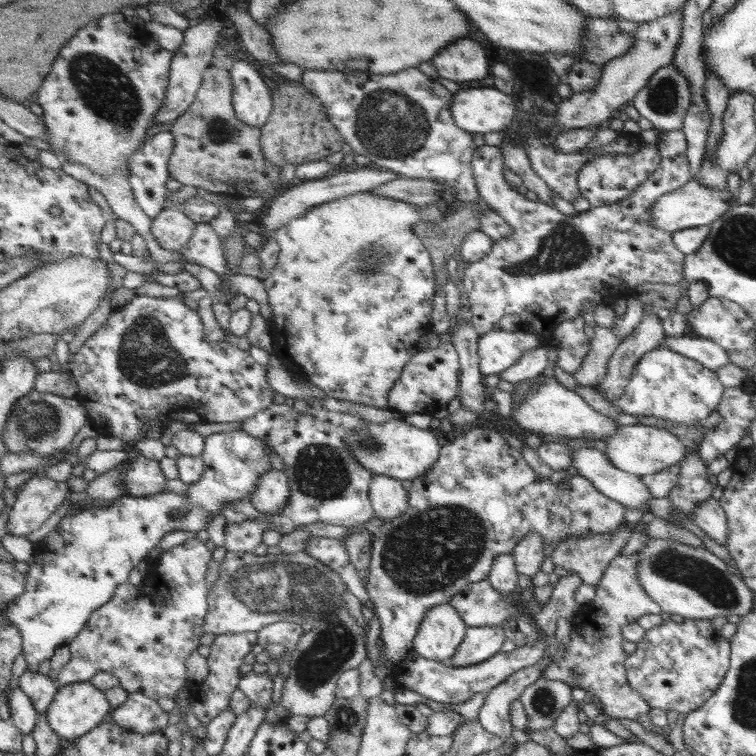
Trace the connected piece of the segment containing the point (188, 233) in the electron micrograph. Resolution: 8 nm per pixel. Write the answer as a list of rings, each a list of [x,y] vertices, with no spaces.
[[[165,208],[153,222],[153,234],[167,250],[181,250],[195,236],[199,224],[179,208]]]

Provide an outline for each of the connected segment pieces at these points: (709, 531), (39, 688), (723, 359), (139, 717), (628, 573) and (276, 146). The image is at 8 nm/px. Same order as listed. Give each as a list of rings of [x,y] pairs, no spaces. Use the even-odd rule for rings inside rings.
[[[709,498],[707,502],[699,504],[695,508],[695,526],[715,544],[727,548],[727,538],[729,538],[729,528],[727,528],[727,518],[723,510],[719,508],[719,502]]]
[[[27,672],[21,676],[21,682],[19,682],[21,690],[27,692],[27,696],[33,698],[33,706],[39,714],[47,716],[51,706],[53,706],[53,700],[59,692],[59,686],[57,682],[53,682],[51,678],[39,674],[39,672]]]
[[[665,338],[665,344],[673,348],[677,354],[683,354],[691,360],[697,360],[699,364],[707,366],[709,370],[717,370],[721,366],[731,364],[729,354],[715,342],[703,340],[703,338]]]
[[[131,692],[129,700],[113,710],[113,722],[131,734],[161,734],[167,728],[167,712],[155,698],[143,692]]]
[[[639,552],[623,556],[615,556],[609,562],[609,568],[605,568],[603,580],[597,584],[597,594],[593,602],[587,602],[587,606],[581,606],[581,610],[573,616],[575,626],[579,628],[579,636],[571,636],[571,644],[567,644],[567,650],[563,650],[553,638],[547,642],[545,656],[547,656],[547,670],[545,680],[561,680],[567,682],[571,688],[577,688],[591,698],[593,694],[599,698],[603,716],[609,716],[613,720],[637,720],[645,726],[653,726],[647,718],[649,706],[645,700],[627,684],[623,662],[627,654],[621,650],[621,632],[619,628],[623,624],[633,624],[643,614],[661,614],[661,608],[657,602],[653,602],[643,586],[639,584]],[[571,670],[581,672],[581,678],[577,682],[571,680]]]
[[[289,80],[289,82],[281,82],[279,88],[275,90],[275,110],[273,110],[269,122],[263,126],[261,142],[263,142],[263,152],[271,162],[275,162],[279,166],[283,166],[287,162],[293,162],[297,166],[297,164],[305,164],[305,162],[319,162],[325,156],[339,152],[343,142],[347,142],[347,140],[337,130],[337,126],[331,122],[323,102],[319,98],[315,98],[311,92],[307,92],[305,86],[297,86],[297,82]]]

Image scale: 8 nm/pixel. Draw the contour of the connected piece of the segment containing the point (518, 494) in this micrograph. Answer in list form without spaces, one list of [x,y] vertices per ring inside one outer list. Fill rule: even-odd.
[[[489,426],[473,428],[461,438],[455,438],[453,442],[443,446],[443,454],[435,468],[413,482],[413,486],[409,488],[409,496],[411,506],[407,508],[407,514],[385,522],[385,526],[381,526],[375,534],[373,558],[369,576],[365,580],[365,588],[369,590],[381,620],[381,640],[387,648],[389,670],[407,660],[429,610],[433,610],[435,606],[447,606],[461,590],[471,584],[489,582],[491,570],[495,570],[495,562],[505,554],[511,556],[517,544],[527,536],[539,534],[543,546],[551,546],[555,550],[563,542],[603,538],[607,534],[619,532],[629,524],[623,518],[625,508],[599,494],[585,478],[575,474],[559,484],[553,484],[549,478],[537,476],[521,460],[519,452],[513,450],[511,444]],[[447,474],[455,480],[455,488],[443,486],[441,476]]]

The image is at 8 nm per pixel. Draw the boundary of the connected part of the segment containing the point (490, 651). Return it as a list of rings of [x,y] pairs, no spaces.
[[[483,626],[483,628],[469,628],[467,638],[459,646],[459,652],[455,654],[449,664],[453,666],[471,666],[485,662],[499,654],[505,642],[505,632],[501,626]]]

